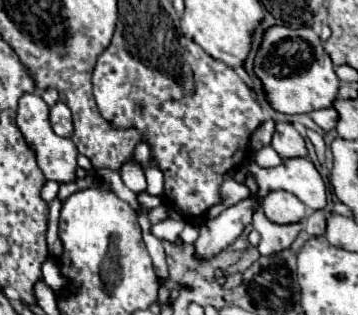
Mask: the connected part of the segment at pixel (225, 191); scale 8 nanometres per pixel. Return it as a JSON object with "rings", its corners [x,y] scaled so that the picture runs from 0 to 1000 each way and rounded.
{"rings":[[[634,562],[623,578],[623,594],[617,594],[617,619],[623,619],[623,638],[617,638],[612,651],[589,657],[589,663],[578,670],[578,683],[573,683],[573,695],[595,695],[595,689],[612,683],[628,657],[662,644],[668,632],[684,632],[684,625],[696,619],[696,600],[687,584],[665,581]]]}

